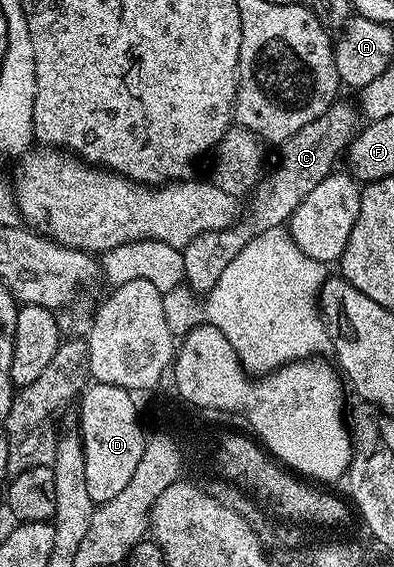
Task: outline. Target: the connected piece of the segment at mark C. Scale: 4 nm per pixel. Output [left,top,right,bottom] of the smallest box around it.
[184,99,362,295]

